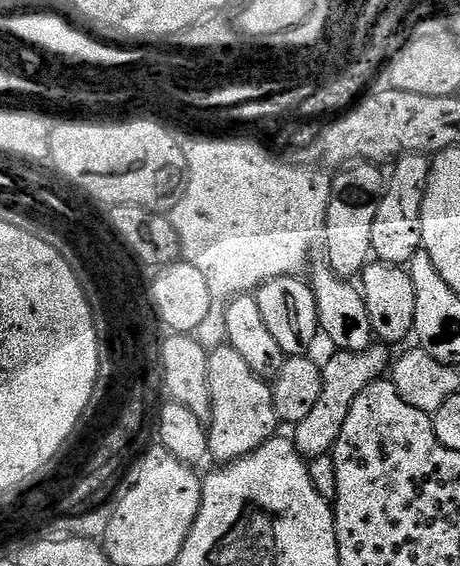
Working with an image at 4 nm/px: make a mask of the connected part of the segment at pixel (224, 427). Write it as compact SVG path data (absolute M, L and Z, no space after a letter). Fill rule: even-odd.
M225 343L223 345L216 346L208 354L208 366L210 367L210 395L212 396L212 420L207 426L208 430L208 452L213 458L217 457L217 462L231 463L233 461L239 461L241 457L245 457L247 453L253 453L254 450L260 445L265 445L270 438L277 436L278 418L276 416L276 408L272 402L272 387L271 384L265 378L254 375L254 371L250 371L250 366L246 364L242 359L242 355L238 355L238 351L234 351L231 345Z

